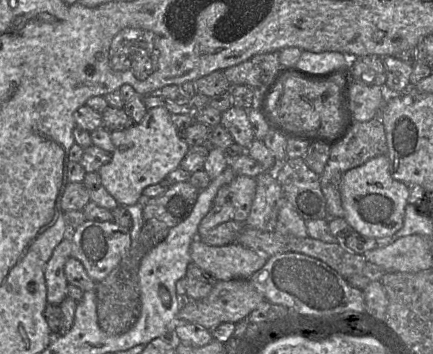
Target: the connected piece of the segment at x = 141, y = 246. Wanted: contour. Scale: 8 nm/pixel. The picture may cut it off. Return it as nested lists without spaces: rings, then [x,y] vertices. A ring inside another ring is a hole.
[[[146,220],[137,241],[121,262],[101,281],[96,283],[96,310],[98,324],[108,336],[119,336],[129,331],[141,314],[141,289],[138,271],[142,258],[168,235],[170,228],[156,220]]]

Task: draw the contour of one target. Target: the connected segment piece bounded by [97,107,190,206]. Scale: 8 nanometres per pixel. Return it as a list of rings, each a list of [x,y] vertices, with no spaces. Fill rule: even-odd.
[[[153,107],[147,110],[141,122],[110,133],[114,151],[111,160],[97,172],[102,186],[119,205],[130,206],[142,201],[142,191],[166,178],[186,156],[190,146],[180,137],[170,116],[164,107]]]

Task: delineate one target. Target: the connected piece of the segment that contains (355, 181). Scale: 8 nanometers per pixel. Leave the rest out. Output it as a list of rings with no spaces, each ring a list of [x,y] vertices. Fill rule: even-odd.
[[[386,155],[376,156],[346,171],[340,182],[340,195],[345,220],[354,231],[365,237],[391,237],[403,225],[409,188],[407,184],[392,178]]]

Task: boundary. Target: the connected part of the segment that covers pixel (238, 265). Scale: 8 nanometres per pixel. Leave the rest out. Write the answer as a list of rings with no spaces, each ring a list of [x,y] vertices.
[[[199,237],[193,239],[190,245],[190,256],[194,264],[217,281],[249,279],[270,257],[236,242],[223,246],[210,246]]]

